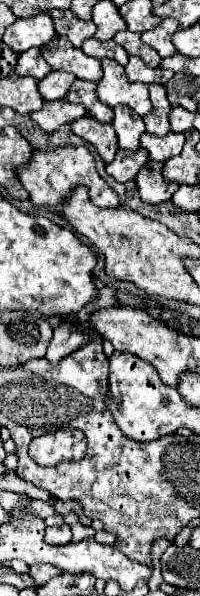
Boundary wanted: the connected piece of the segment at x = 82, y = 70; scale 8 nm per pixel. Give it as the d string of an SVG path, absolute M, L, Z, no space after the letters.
M56 35L48 45L42 47L42 55L52 71L68 71L74 73L78 79L98 83L102 77L100 59L88 57L82 49L76 49L66 37Z

